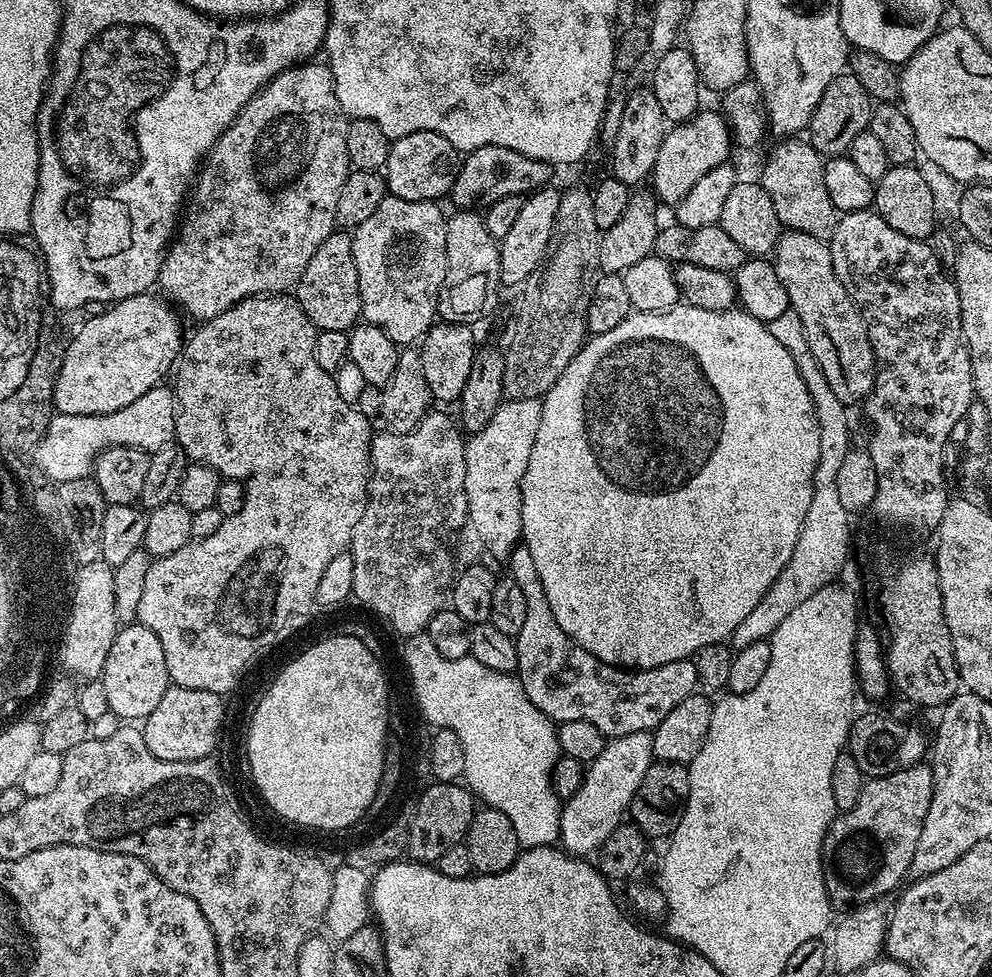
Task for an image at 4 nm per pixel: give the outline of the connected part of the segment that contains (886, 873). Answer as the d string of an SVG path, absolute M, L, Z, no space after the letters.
M921 762L912 768L900 768L897 772L871 777L865 783L855 806L837 815L824 839L824 881L833 909L851 910L879 901L884 898L880 896L887 892L895 893L905 883L904 876L909 875L911 859L914 858L921 837L931 796L932 769L927 763Z

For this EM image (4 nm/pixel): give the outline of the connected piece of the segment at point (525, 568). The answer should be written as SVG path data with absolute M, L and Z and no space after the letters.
M523 546L513 549L506 560L510 578L518 582L522 598L526 598L526 619L516 635L518 662L516 672L530 702L554 722L581 720L591 722L602 730L605 738L620 737L634 731L652 732L682 702L682 698L697 691L698 681L695 663L691 659L670 662L657 668L629 670L594 658L582 646L578 646L564 633L554 619L554 610L546 602L546 590L542 590L542 578L534 567L534 557Z

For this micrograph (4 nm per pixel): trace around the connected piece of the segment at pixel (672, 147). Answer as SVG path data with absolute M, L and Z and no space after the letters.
M701 110L691 116L683 124L672 124L665 131L662 146L658 146L658 162L654 162L654 170L650 177L651 191L661 205L675 206L698 182L698 178L706 178L710 170L729 163L734 141L728 121L719 111Z

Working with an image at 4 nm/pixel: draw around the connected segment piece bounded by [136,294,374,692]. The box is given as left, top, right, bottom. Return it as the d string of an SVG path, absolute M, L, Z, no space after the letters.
M265 294L263 296L251 296L242 302L238 302L230 310L226 310L222 314L218 314L214 318L203 321L199 325L200 328L196 333L189 335L184 341L184 347L180 350L180 359L174 368L174 377L176 376L176 384L174 383L174 391L176 394L176 434L174 437L175 443L179 444L185 452L188 453L189 461L205 464L220 473L221 477L230 480L244 481L244 489L246 490L246 502L242 506L242 510L238 510L238 514L224 517L222 526L218 526L218 530L214 530L214 534L210 534L210 538L191 539L186 546L182 546L182 550L174 550L174 554L166 554L165 556L157 556L153 559L150 570L146 570L146 587L142 589L142 599L138 602L138 614L136 620L144 624L150 630L154 630L154 634L158 634L158 642L162 642L162 654L166 654L166 670L168 671L169 681L177 688L185 688L191 684L196 690L210 690L216 692L219 689L228 689L229 685L233 685L236 680L236 674L240 672L240 668L244 667L245 661L252 656L261 645L269 644L269 641L275 640L279 636L279 632L283 631L284 627L288 627L289 623L293 623L295 619L299 619L300 615L309 610L309 605L312 599L316 597L318 590L318 581L322 579L322 573L326 571L326 565L330 562L330 558L334 558L334 554L345 551L351 545L352 535L354 534L354 526L358 526L358 518L362 518L362 510L366 510L368 505L368 481L372 478L372 437L374 428L368 425L368 420L340 393L340 388L336 385L337 377L331 372L322 370L322 366L318 366L318 361L314 358L314 342L316 341L316 333L318 329L312 325L310 318L306 318L306 314L302 310L302 306L297 302L295 295L292 294Z

